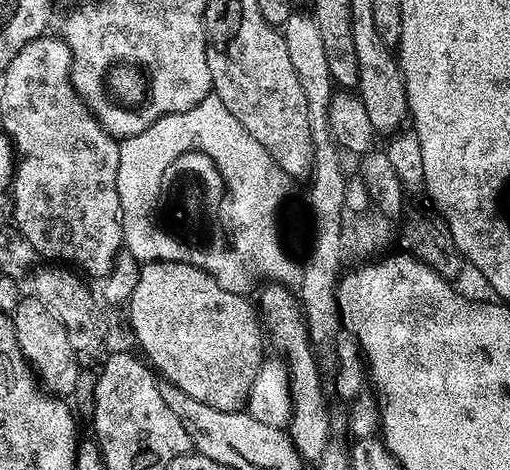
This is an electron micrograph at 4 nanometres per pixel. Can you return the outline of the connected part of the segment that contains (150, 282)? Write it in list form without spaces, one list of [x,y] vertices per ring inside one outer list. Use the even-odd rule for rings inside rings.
[[[153,260],[141,263],[138,284],[126,304],[126,309],[132,319],[132,332],[140,343],[139,351],[163,379],[190,394],[190,398],[198,398],[198,402],[214,406],[214,410],[239,412],[247,405],[254,378],[260,365],[266,360],[266,336],[251,299],[240,296],[229,288],[218,286],[215,278],[197,264]]]

